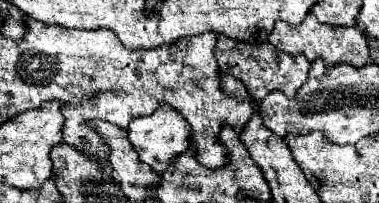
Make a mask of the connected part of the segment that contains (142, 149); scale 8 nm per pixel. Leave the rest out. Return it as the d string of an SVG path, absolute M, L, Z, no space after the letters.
M162 105L158 111L154 111L148 117L138 117L132 119L128 125L128 139L134 145L136 153L140 155L140 159L144 163L148 163L152 167L154 173L158 173L162 177L162 173L176 161L178 155L182 155L186 151L186 147L190 145L190 125L186 125L186 121L182 119L182 115L178 115L178 111L174 111L168 105Z

